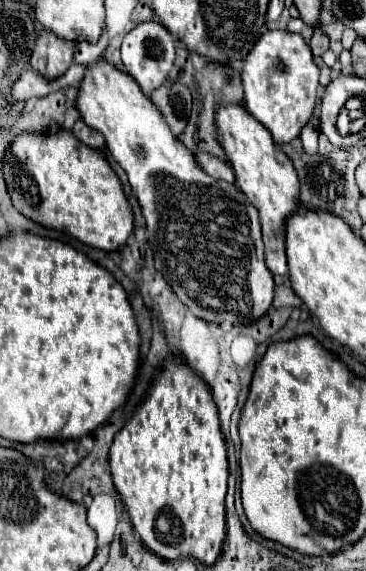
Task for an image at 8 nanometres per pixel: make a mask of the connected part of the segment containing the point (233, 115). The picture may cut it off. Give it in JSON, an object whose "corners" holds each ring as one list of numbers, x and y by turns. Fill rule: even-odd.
{"corners":[[239,104,221,106,217,110,217,128,221,132,221,146,235,168,235,184,259,212,267,266,273,274,283,276,287,274,285,222,299,208,299,178,295,174,293,162,275,146,269,130,251,118,251,114,247,114,247,110]]}

